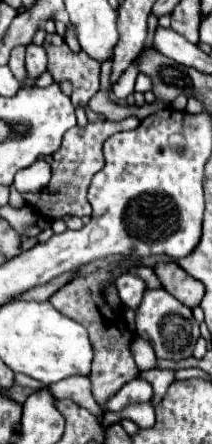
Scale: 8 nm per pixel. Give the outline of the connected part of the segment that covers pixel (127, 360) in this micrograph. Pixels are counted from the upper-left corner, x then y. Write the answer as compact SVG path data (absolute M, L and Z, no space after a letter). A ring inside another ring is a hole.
M99 270L95 274L89 274L87 278L71 280L69 284L65 284L59 292L55 292L49 298L49 302L55 308L59 308L61 314L65 314L67 318L73 318L81 326L85 326L87 332L89 332L89 340L91 340L91 346L93 346L93 364L91 364L89 380L91 380L93 398L99 406L105 406L109 402L109 398L115 396L115 392L125 382L139 376L139 370L137 370L133 356L129 352L129 344L133 342L135 334L127 328L123 314L119 310L113 310L107 304L105 294L103 294L103 284L109 282L109 280L111 280L111 276L103 270Z

